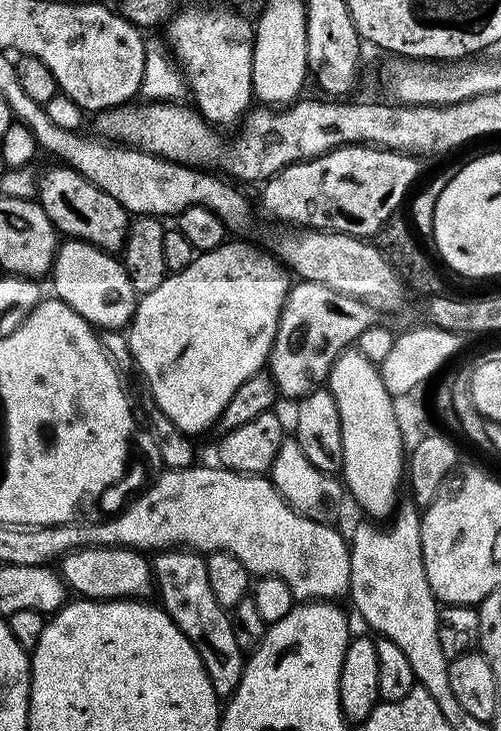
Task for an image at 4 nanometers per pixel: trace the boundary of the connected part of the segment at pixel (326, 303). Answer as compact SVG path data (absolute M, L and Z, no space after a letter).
M300 280L288 289L284 309L272 350L266 361L267 375L272 377L277 393L281 397L299 398L323 385L340 353L356 340L371 324L377 323L377 309L353 296L342 294L325 284L313 280Z

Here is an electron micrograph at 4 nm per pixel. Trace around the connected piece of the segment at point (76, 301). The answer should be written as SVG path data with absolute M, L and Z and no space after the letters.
M65 239L56 249L50 281L55 299L66 302L83 320L97 329L124 330L136 313L138 293L126 274L123 263L115 255L103 252L83 240Z

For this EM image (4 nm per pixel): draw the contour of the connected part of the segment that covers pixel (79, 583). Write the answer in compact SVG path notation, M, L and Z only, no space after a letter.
M79 548L63 557L58 571L73 593L90 600L148 598L154 592L149 557L134 548Z

